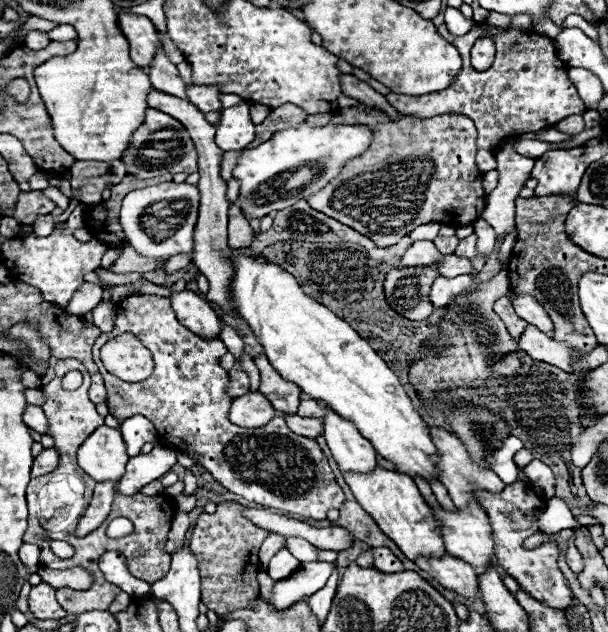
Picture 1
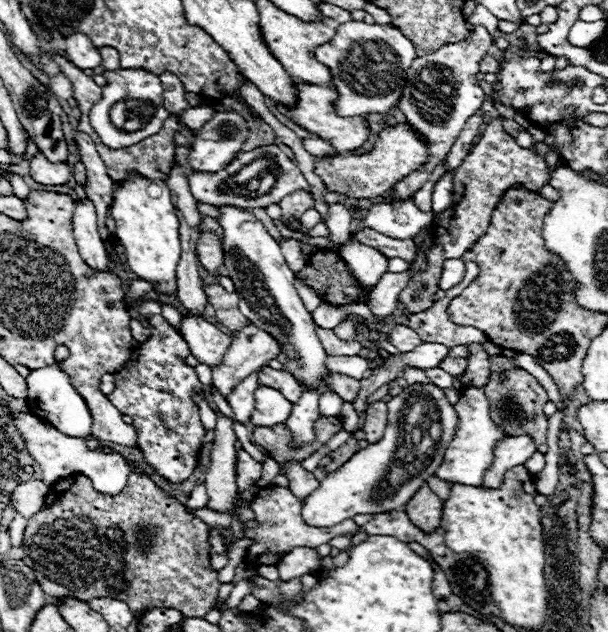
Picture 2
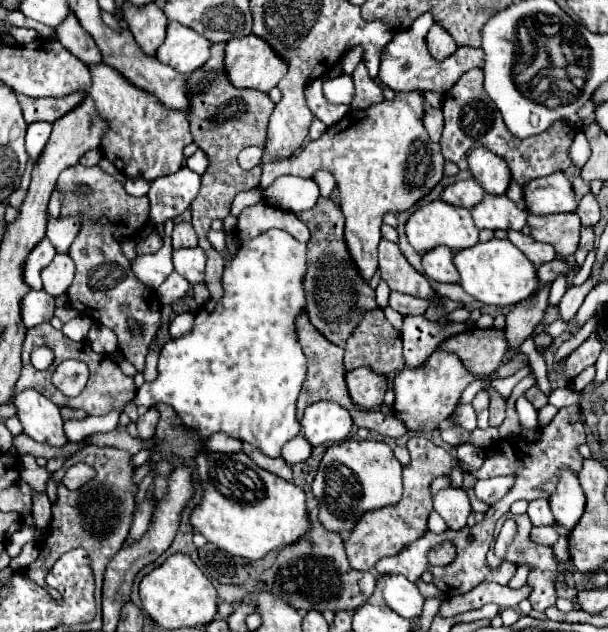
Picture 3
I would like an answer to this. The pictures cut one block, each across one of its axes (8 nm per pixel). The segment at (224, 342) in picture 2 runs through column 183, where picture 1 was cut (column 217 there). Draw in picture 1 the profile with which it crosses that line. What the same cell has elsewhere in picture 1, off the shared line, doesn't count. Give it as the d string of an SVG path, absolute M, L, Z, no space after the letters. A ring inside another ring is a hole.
M170 290L170 296L166 298L170 300L172 310L176 312L182 326L188 326L194 334L200 334L202 338L220 336L220 320L204 298L200 298L192 290L182 292Z

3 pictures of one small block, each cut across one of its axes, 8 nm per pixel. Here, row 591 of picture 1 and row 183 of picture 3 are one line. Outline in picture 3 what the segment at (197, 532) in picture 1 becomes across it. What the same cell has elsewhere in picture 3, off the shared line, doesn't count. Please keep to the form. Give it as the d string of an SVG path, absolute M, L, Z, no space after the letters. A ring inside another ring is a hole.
M224 42L212 44L210 58L204 64L204 68L190 72L188 80L186 80L188 98L190 98L190 106L188 106L190 132L192 132L194 144L208 156L208 162L210 162L206 172L202 174L202 188L200 188L196 200L192 202L190 210L192 210L192 226L198 234L200 248L206 252L206 258L208 258L208 262L206 262L206 288L210 290L212 300L220 300L220 296L224 296L224 288L222 288L224 258L208 242L208 230L210 230L212 220L226 218L230 214L230 204L238 192L252 190L260 184L262 164L258 164L252 170L242 170L238 164L238 154L246 146L264 148L268 118L274 110L274 102L270 100L270 96L266 92L236 88L228 80L228 72L224 72L224 48L226 48ZM222 124L228 124L228 126L222 128L218 134L208 130L208 128L216 128Z

